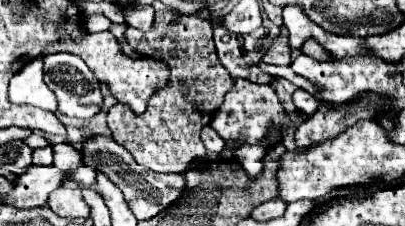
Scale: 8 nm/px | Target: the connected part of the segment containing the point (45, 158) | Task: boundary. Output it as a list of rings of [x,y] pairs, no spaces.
[[[53,147],[35,149],[33,151],[33,163],[37,163],[37,165],[51,165],[53,163]]]

